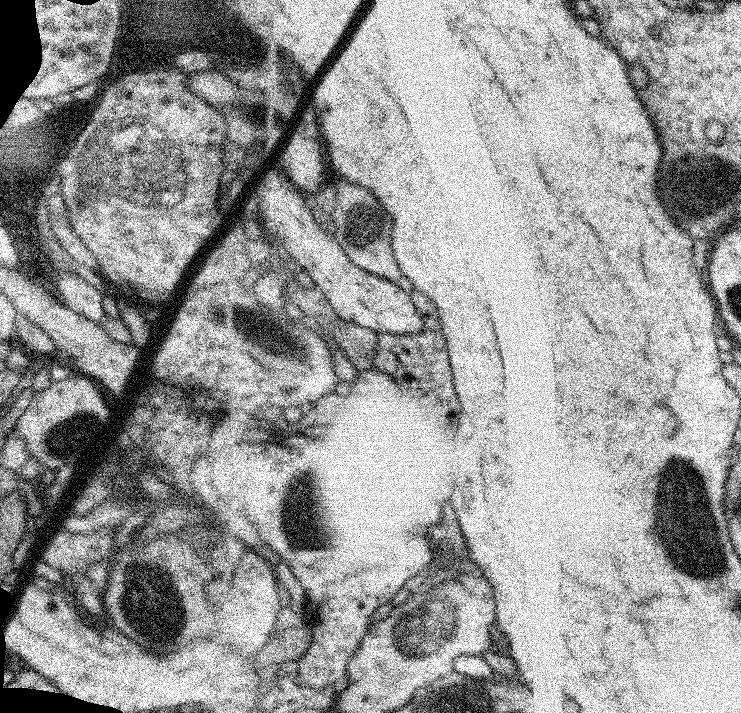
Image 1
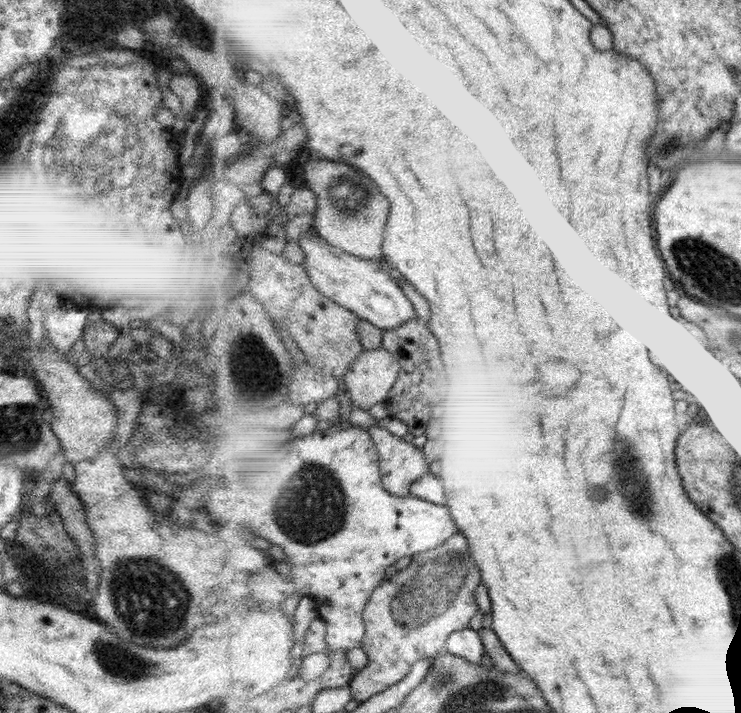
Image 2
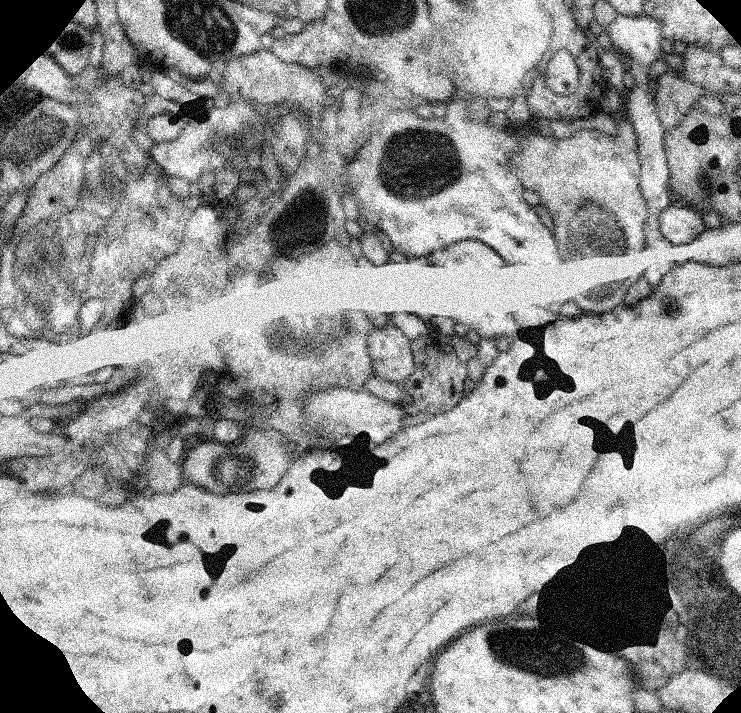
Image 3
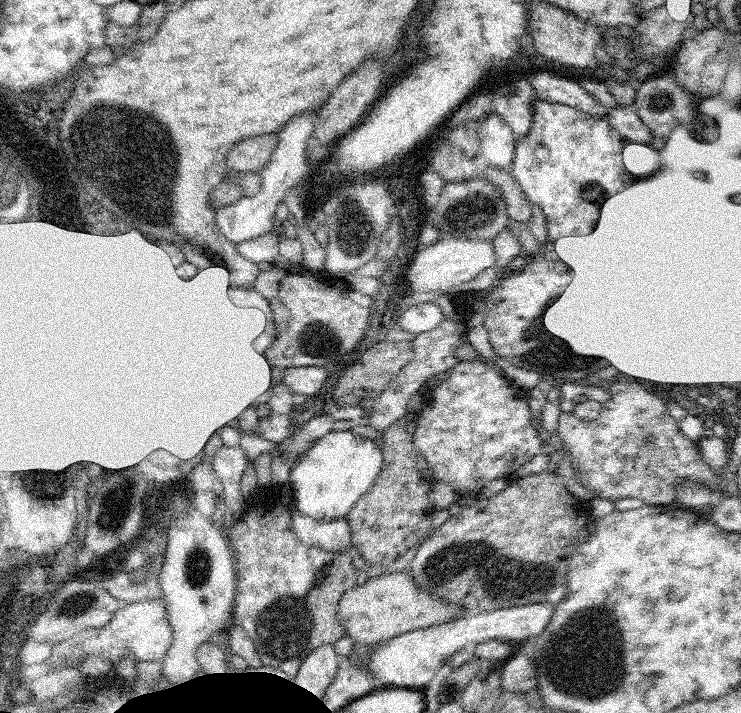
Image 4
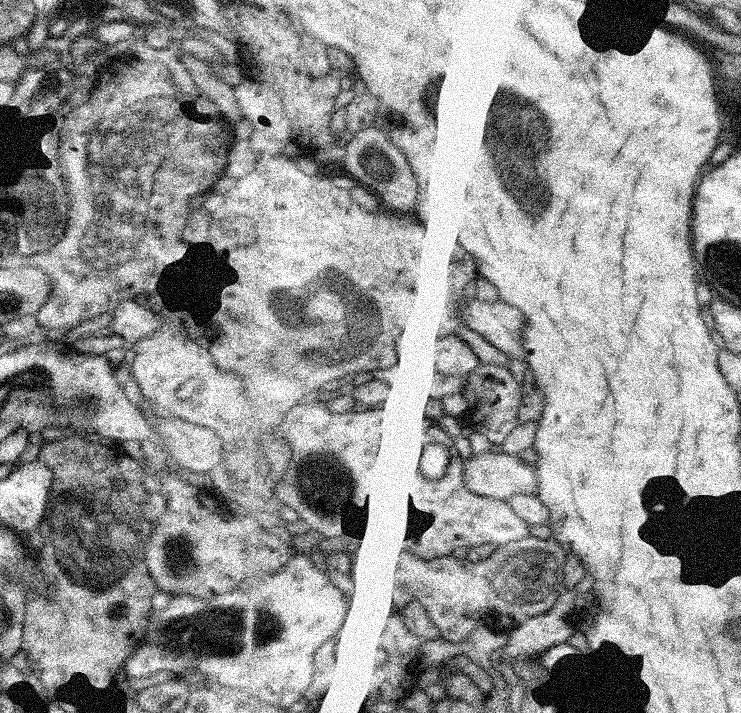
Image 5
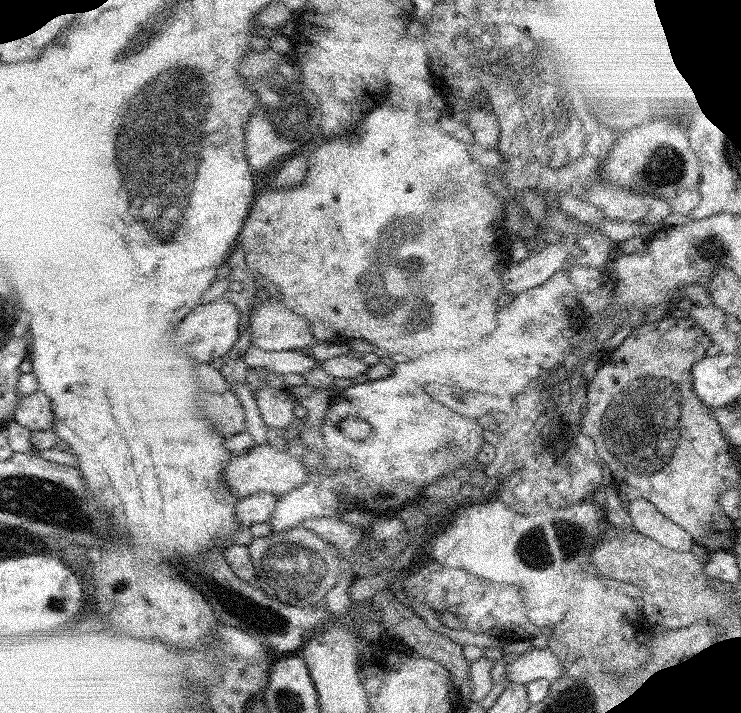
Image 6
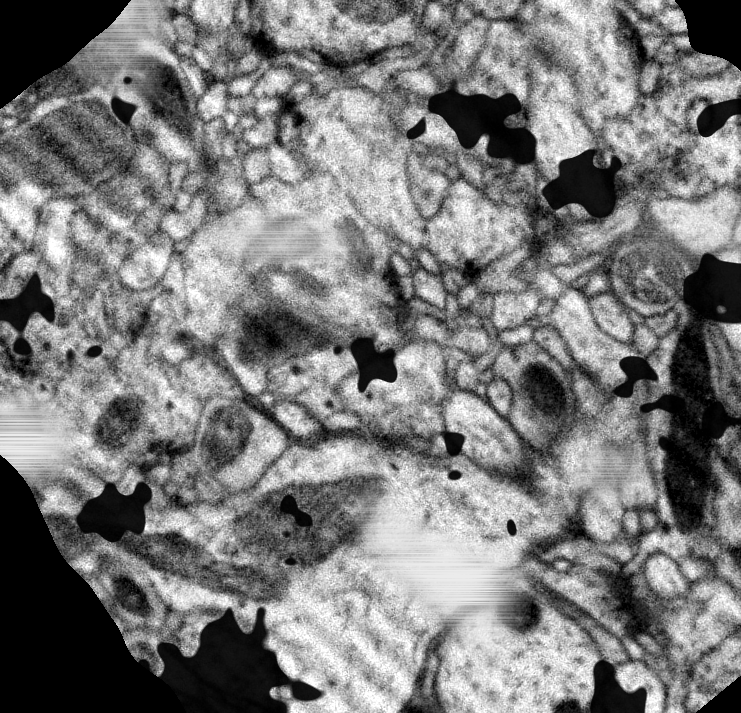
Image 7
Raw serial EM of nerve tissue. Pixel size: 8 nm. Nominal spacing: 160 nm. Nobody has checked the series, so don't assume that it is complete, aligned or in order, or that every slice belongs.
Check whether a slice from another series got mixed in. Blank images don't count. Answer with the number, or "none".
4

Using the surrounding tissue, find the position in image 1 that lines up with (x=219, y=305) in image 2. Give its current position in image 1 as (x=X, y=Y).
(x=229, y=301)

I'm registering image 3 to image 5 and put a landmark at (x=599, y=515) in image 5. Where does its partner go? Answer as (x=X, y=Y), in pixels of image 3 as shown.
(x=599, y=371)

